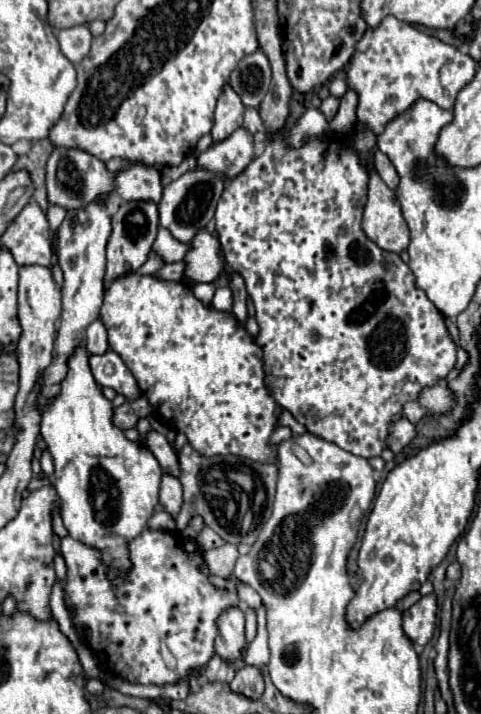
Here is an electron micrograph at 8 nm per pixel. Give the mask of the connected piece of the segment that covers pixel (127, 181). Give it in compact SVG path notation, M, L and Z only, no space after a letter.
M134 162L126 170L114 174L114 188L124 200L160 202L160 170L144 162Z

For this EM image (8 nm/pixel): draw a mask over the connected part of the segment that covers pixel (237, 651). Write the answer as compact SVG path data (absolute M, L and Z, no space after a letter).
M230 606L218 616L218 636L216 636L216 654L224 660L240 660L244 640L244 610L240 606Z

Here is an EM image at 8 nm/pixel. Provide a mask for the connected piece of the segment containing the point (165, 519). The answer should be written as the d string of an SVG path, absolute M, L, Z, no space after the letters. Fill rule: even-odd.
M156 512L152 518L150 518L150 522L148 522L148 526L152 528L152 530L168 530L168 532L174 532L176 530L176 522L174 522L174 516L170 516L168 512Z

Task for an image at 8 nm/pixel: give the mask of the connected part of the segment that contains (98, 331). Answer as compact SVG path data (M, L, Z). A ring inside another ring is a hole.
M100 320L92 322L86 330L86 348L90 352L106 352L108 350L108 336L104 324Z

